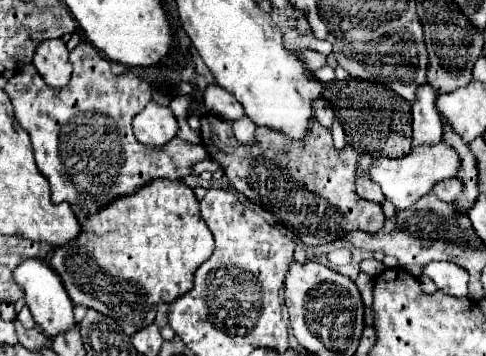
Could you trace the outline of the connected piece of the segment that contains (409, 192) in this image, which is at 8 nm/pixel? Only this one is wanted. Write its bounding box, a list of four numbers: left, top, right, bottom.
[368,142,460,210]

